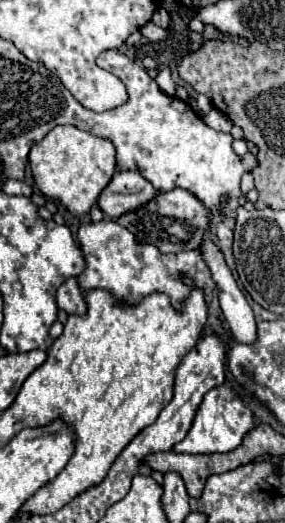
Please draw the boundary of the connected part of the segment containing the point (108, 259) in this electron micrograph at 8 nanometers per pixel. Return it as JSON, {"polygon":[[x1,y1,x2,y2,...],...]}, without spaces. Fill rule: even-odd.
{"polygon":[[99,221,99,223,81,225,77,231,77,241,85,255,85,269,81,275,77,275,77,283,83,291,107,289,119,301,129,303,129,305,141,301,149,293,163,291,171,297,173,307,179,307,181,299,189,293,189,287,181,283,179,279,181,273,191,275,195,287,201,287,205,293,215,289,211,273,197,251,163,255,153,245,139,245,135,241,135,235,123,229,121,225,117,225,115,221]]}

